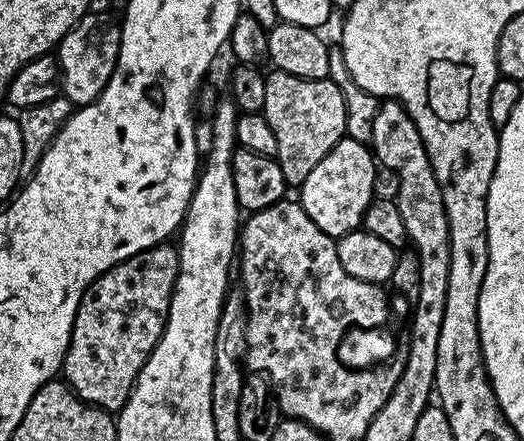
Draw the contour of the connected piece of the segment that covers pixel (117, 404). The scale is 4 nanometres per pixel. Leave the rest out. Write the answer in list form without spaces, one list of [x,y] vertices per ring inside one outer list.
[[[160,244],[106,270],[83,294],[77,308],[71,343],[63,358],[62,377],[81,401],[90,406],[100,406],[108,412],[119,411],[129,400],[137,376],[145,360],[153,352],[163,335],[171,293],[179,275],[179,252],[174,245]]]

